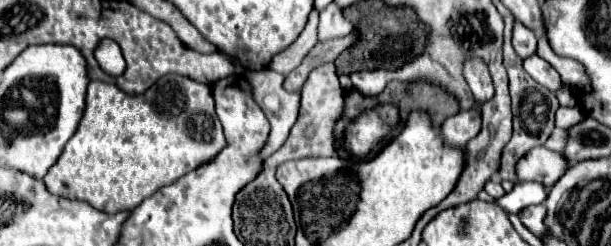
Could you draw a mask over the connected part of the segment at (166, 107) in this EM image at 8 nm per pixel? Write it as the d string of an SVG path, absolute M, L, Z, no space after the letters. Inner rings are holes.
M181 75L161 77L143 95L127 95L113 83L91 81L87 89L87 109L81 123L75 135L67 141L59 161L43 177L43 183L49 193L73 201L85 201L103 213L131 211L157 189L181 179L205 163L211 163L223 151L227 141L211 107L211 87Z

